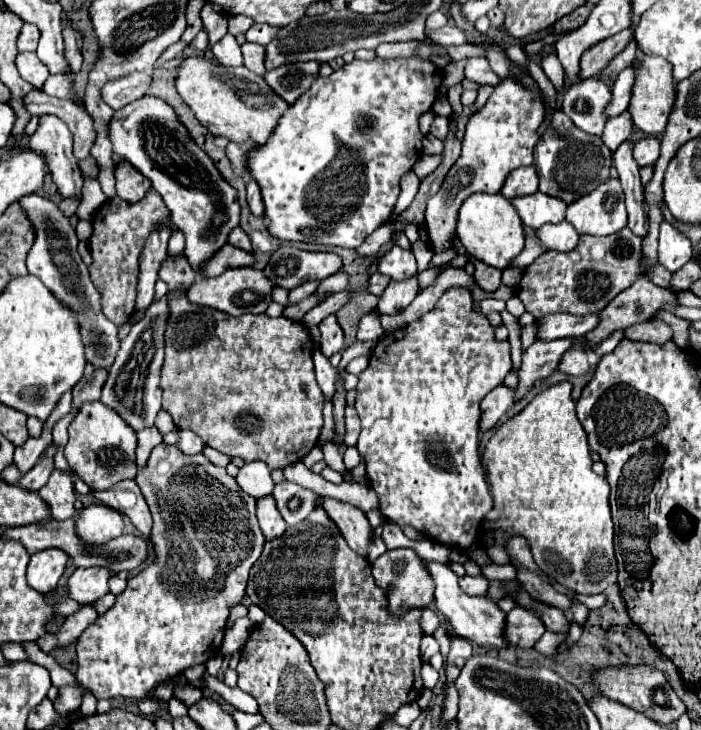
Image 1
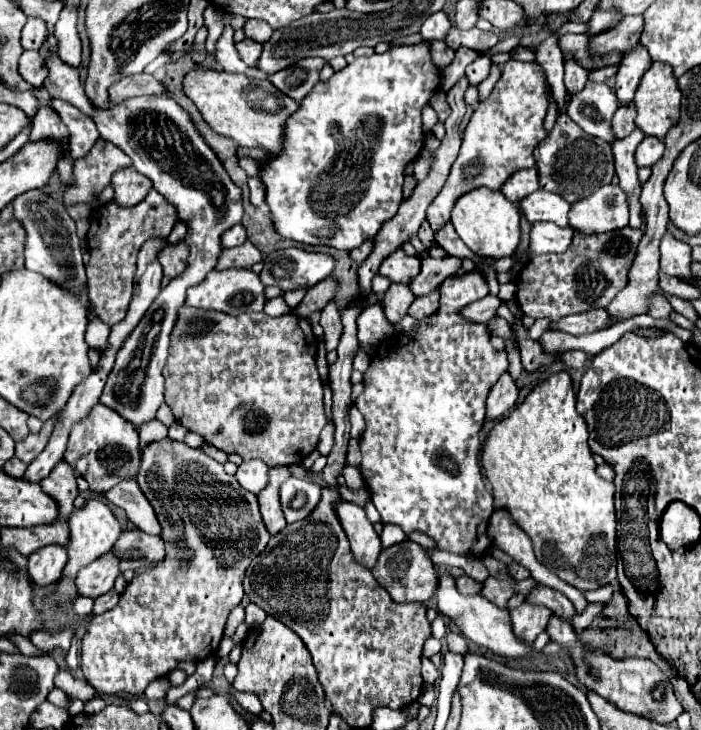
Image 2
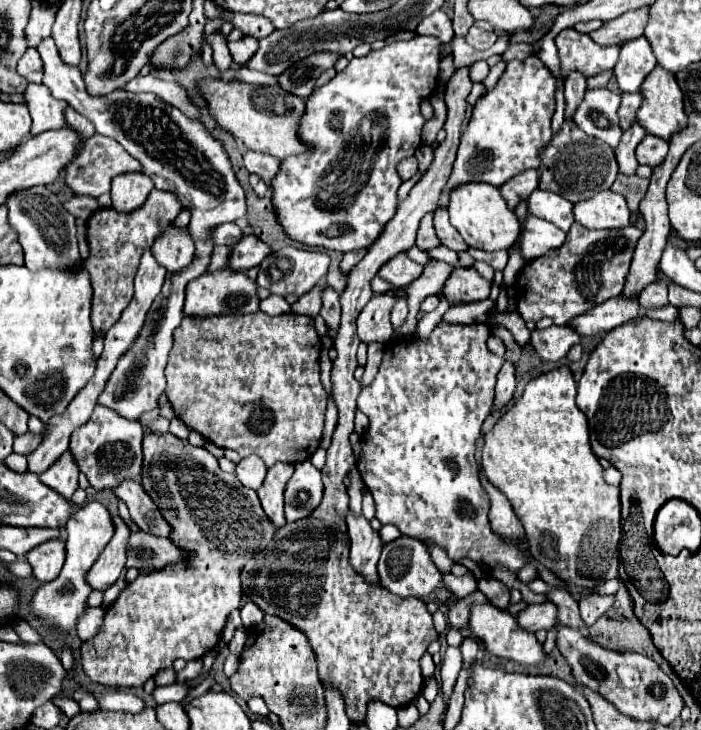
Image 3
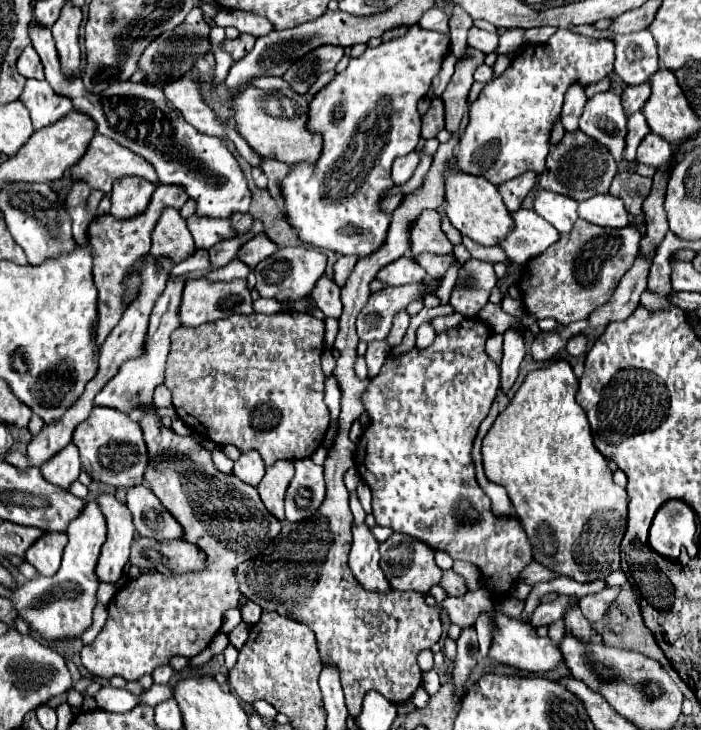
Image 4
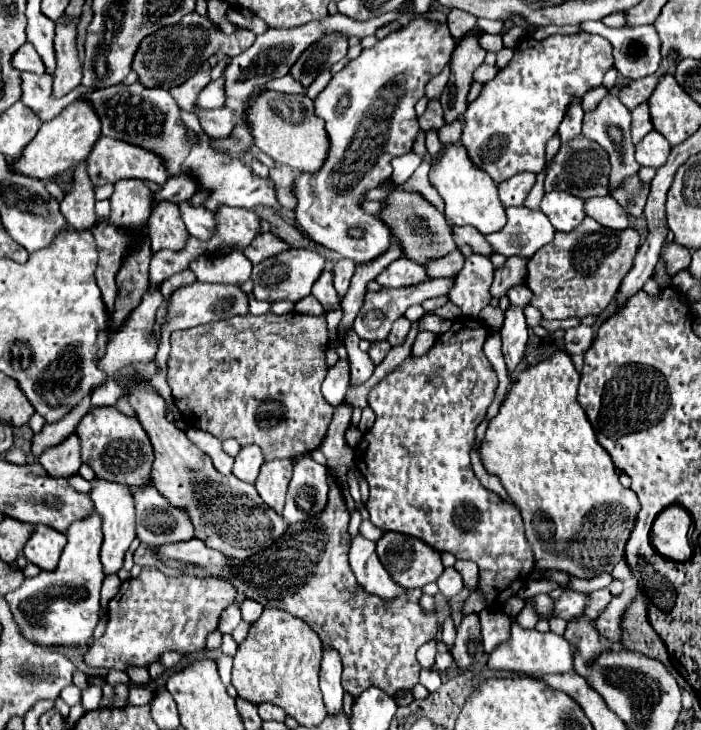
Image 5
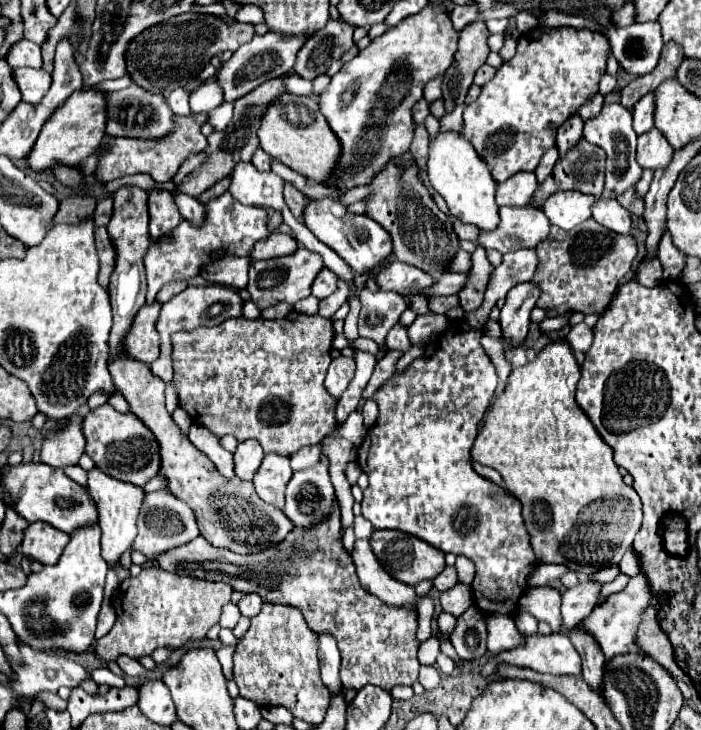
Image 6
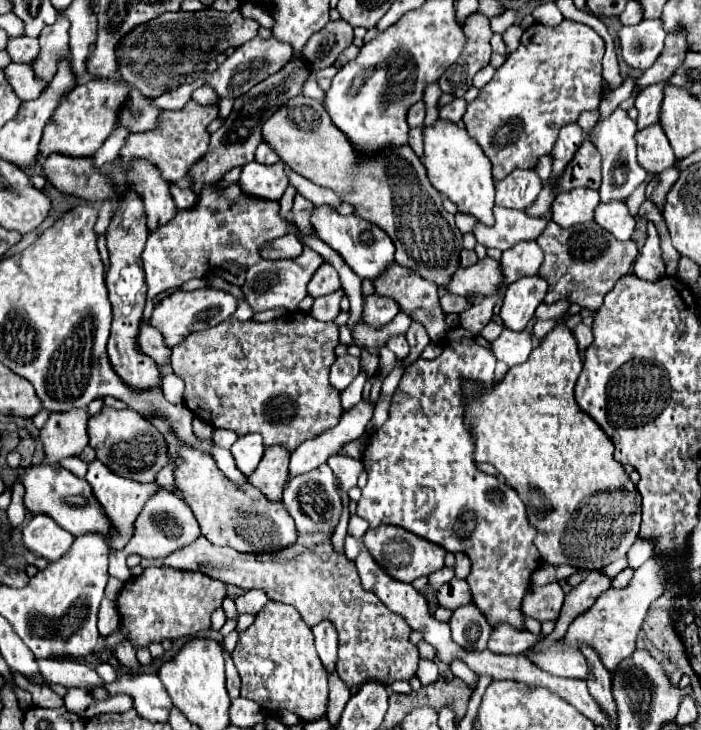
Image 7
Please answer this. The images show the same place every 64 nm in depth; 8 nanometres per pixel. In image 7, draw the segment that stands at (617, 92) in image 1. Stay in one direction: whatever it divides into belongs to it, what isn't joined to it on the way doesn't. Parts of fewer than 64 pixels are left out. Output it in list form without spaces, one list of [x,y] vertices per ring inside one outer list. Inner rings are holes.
[[[662,18],[642,20],[636,26],[624,26],[618,32],[622,58],[632,68],[650,68],[664,48],[664,22]]]

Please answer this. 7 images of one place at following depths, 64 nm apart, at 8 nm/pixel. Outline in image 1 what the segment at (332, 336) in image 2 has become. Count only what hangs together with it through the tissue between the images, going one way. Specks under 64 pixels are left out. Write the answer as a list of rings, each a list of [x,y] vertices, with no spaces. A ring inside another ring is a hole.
[[[330,314],[320,322],[320,332],[322,332],[320,348],[326,358],[330,358],[332,354],[336,354],[344,348],[344,332],[336,320],[336,314]]]

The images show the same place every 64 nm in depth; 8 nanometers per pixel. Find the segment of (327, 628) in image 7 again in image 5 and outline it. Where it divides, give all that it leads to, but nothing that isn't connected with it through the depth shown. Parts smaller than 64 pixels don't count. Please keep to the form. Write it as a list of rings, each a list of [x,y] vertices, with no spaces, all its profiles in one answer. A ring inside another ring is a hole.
[[[326,648],[322,654],[322,666],[320,666],[320,688],[324,694],[328,714],[336,714],[342,708],[344,688],[340,684],[340,674],[342,674],[340,654],[332,648]]]

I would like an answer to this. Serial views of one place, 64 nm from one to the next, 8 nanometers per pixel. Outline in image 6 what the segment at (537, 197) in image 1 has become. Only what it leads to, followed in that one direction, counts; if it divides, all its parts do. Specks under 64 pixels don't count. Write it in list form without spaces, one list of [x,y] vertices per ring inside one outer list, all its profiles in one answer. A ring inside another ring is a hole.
[[[580,190],[558,192],[546,200],[544,214],[552,224],[560,226],[562,230],[572,230],[574,226],[582,224],[592,216],[594,202],[596,202],[596,196],[584,194]]]

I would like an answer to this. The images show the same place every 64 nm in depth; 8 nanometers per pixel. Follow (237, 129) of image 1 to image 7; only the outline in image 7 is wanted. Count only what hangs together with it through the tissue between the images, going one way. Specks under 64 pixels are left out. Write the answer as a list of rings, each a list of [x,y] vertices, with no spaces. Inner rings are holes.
[[[306,96],[292,98],[270,116],[266,126],[262,126],[262,136],[290,170],[334,190],[342,202],[354,206],[354,216],[380,226],[392,238],[400,266],[418,272],[424,280],[436,282],[436,286],[444,288],[450,284],[460,268],[462,232],[456,228],[454,214],[444,210],[444,198],[432,186],[426,166],[408,144],[388,146],[378,154],[366,156],[334,126],[324,104]]]

